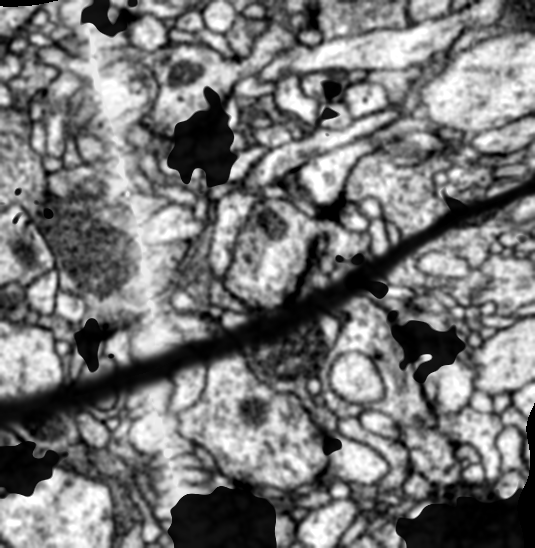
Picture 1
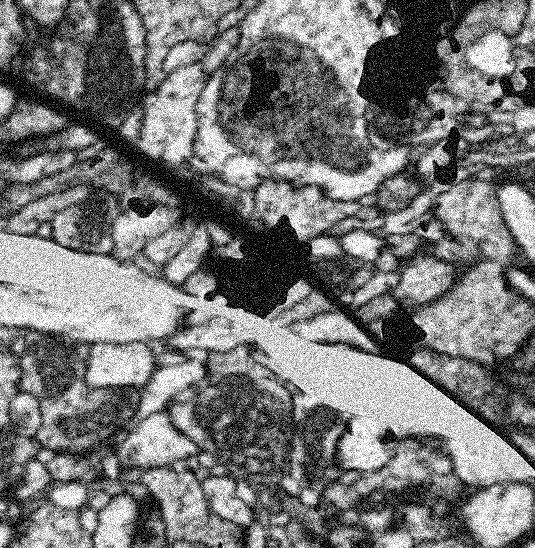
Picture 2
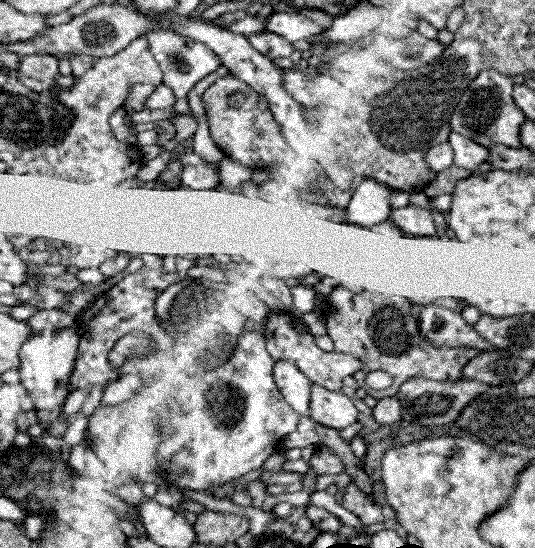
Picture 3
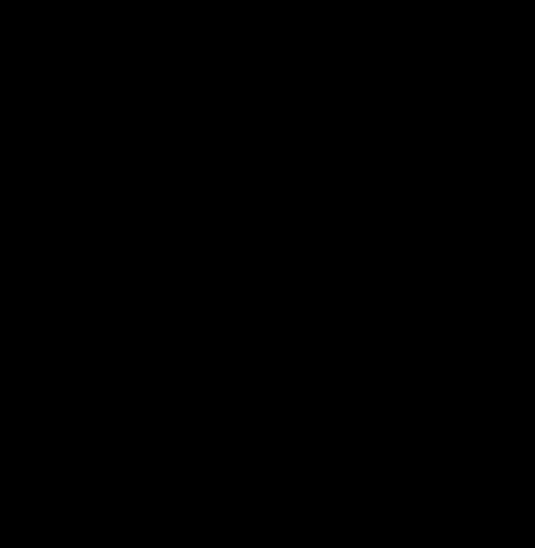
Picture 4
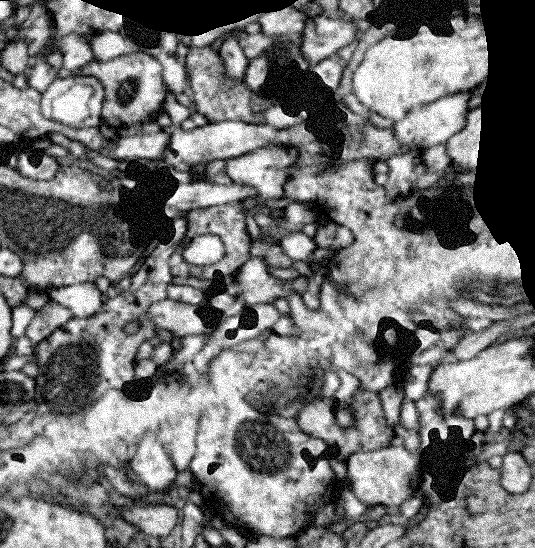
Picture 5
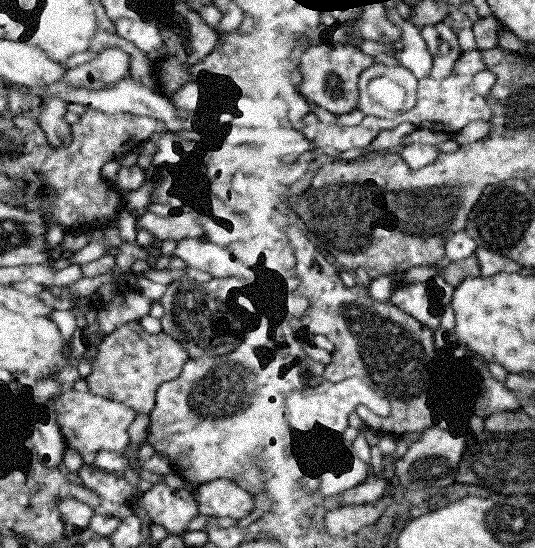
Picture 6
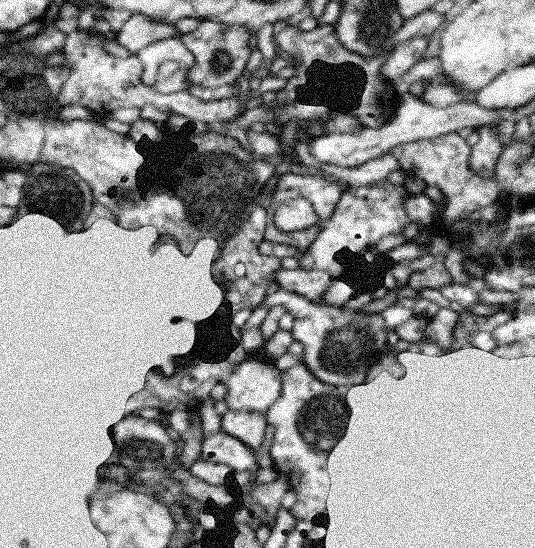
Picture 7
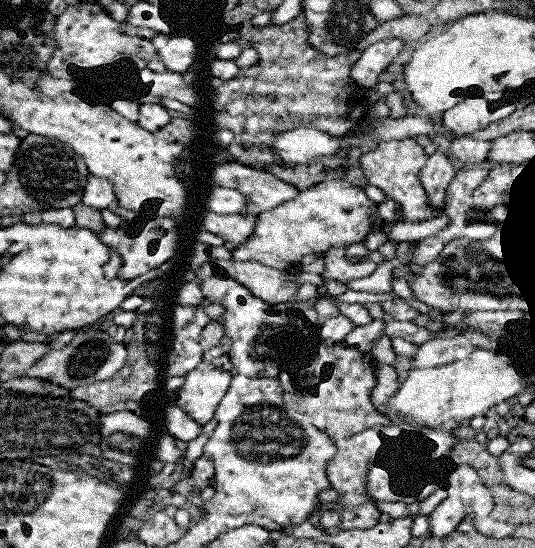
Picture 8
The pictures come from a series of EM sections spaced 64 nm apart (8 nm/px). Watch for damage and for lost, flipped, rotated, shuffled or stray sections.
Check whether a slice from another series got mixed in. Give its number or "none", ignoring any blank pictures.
2

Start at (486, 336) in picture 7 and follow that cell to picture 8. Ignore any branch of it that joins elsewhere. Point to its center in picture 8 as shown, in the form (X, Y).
(404, 349)

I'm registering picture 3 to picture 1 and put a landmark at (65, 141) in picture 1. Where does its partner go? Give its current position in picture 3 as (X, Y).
(428, 11)

